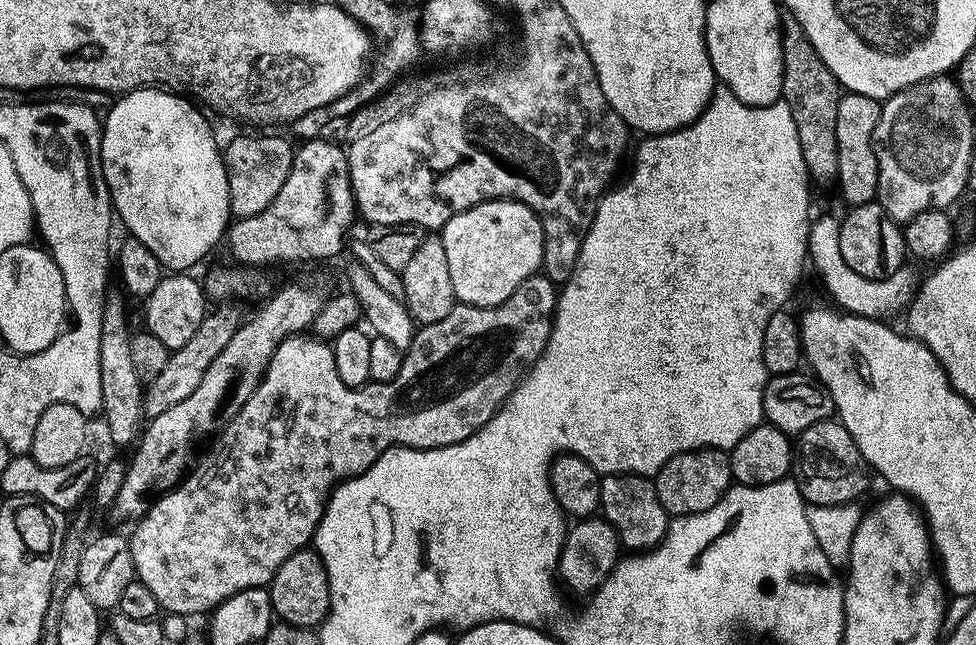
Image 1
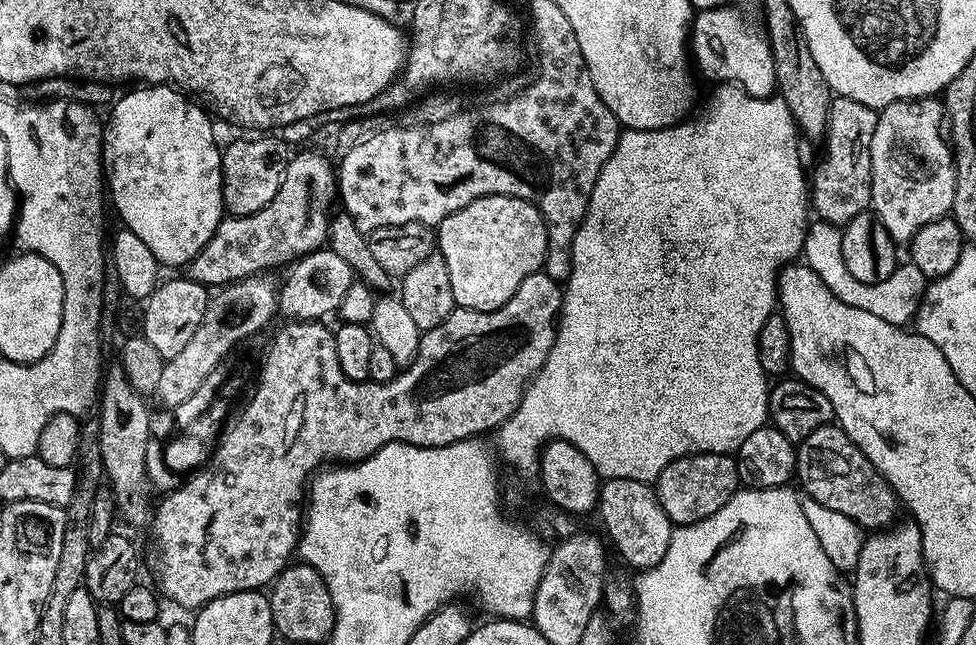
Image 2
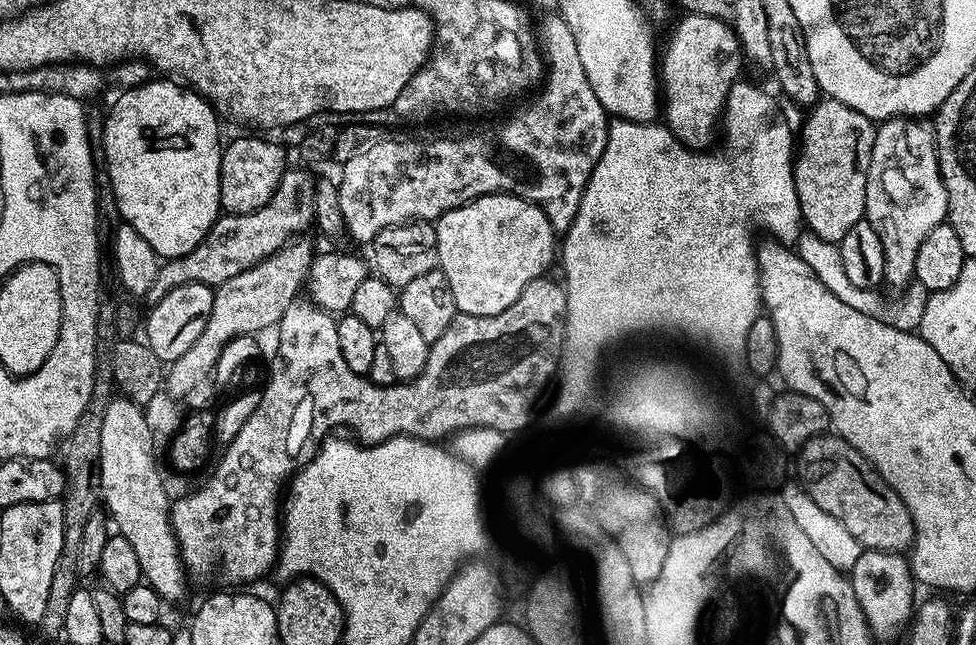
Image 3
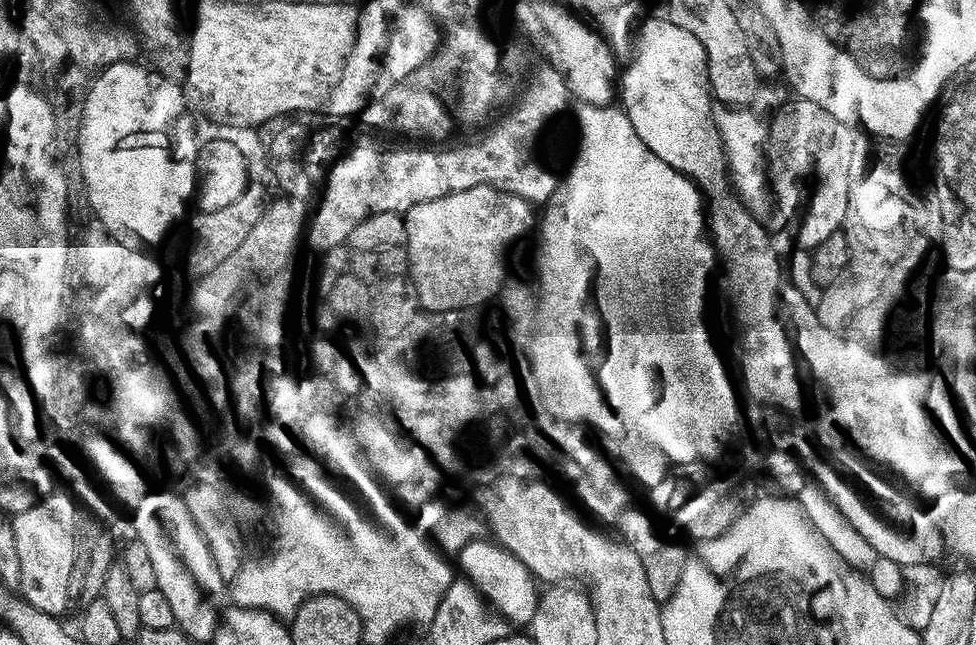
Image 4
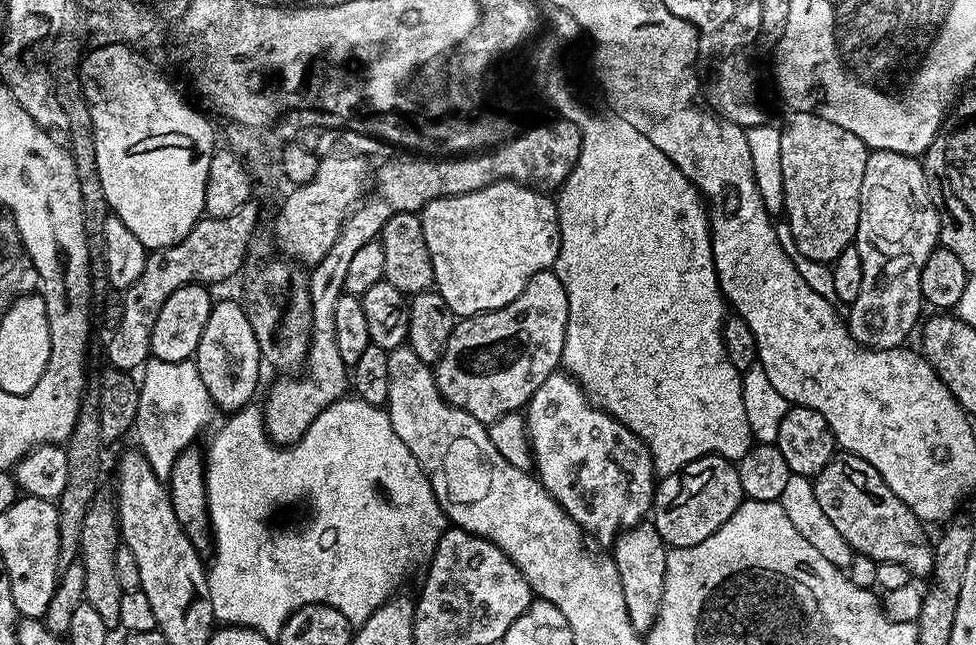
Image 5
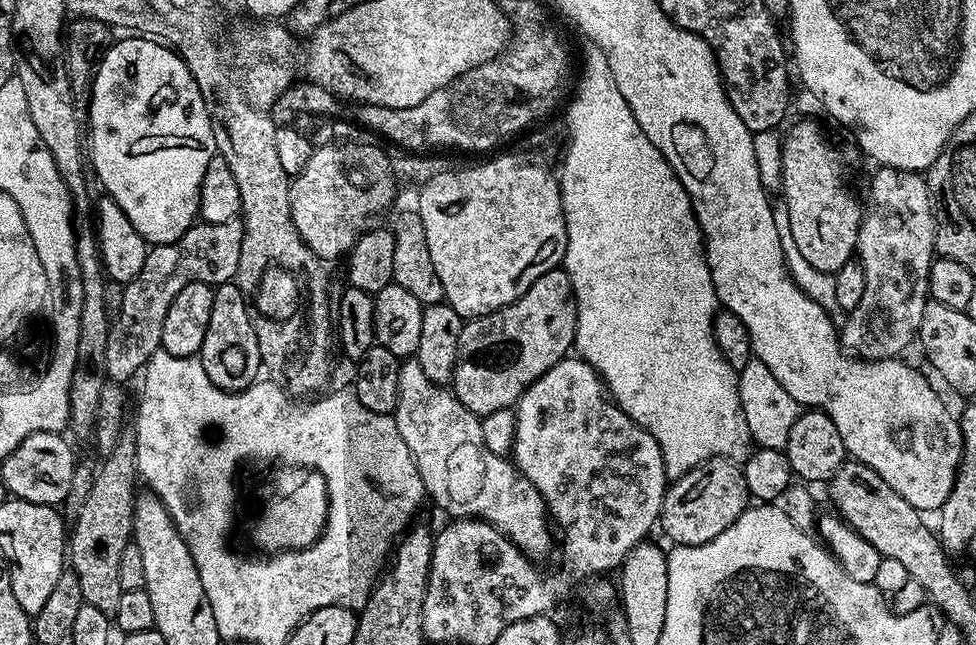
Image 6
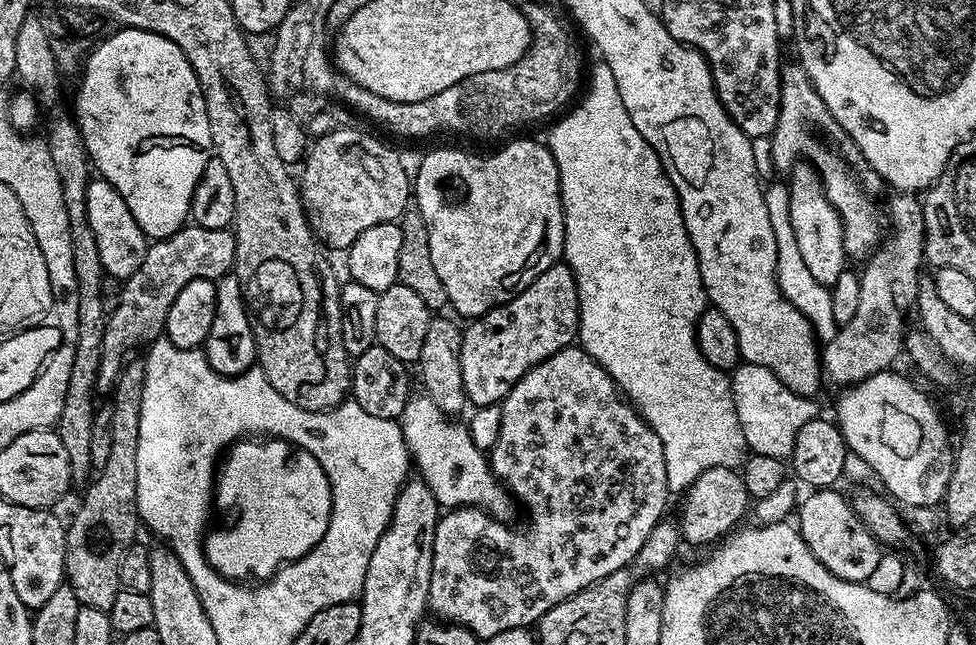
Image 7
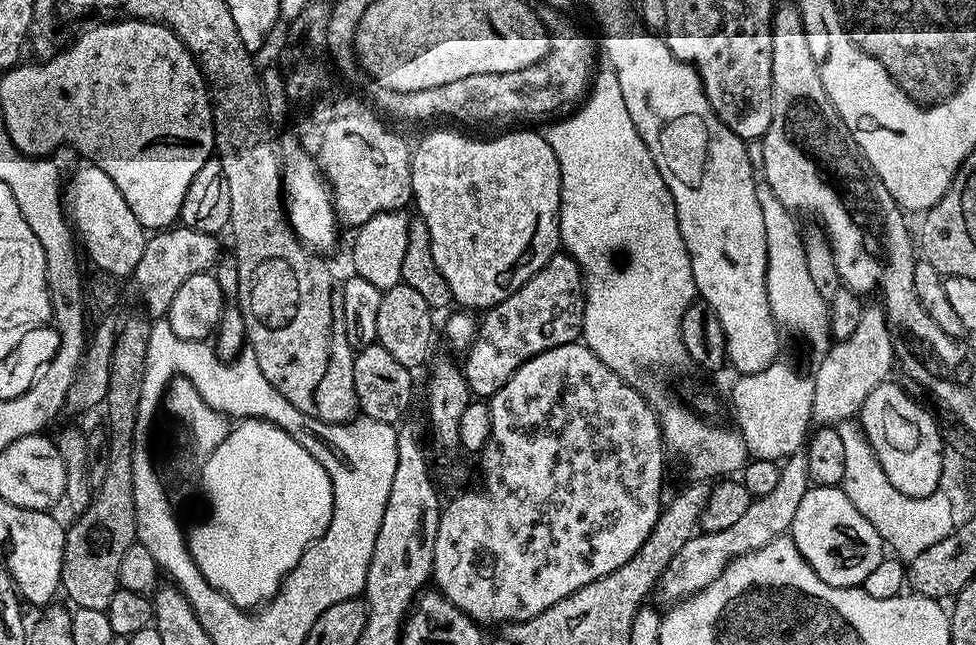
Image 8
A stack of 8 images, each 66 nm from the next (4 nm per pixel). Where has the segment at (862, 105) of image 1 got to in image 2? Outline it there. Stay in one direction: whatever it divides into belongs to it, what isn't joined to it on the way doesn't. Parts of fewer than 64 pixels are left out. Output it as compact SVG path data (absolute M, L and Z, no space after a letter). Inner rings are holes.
M836 96L833 99L828 130L822 137L824 157L816 173L810 176L810 204L819 219L843 226L869 211L872 203L870 138L874 138L877 115L877 109L862 106L862 102L854 102L854 98Z

